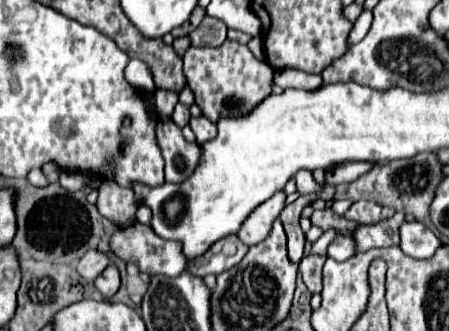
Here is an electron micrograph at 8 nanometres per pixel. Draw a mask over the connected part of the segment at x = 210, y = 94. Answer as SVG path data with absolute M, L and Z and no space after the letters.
M226 39L220 47L190 47L182 59L188 87L196 97L196 105L212 123L218 123L222 117L248 115L268 95L272 95L272 67L254 57L242 43Z

